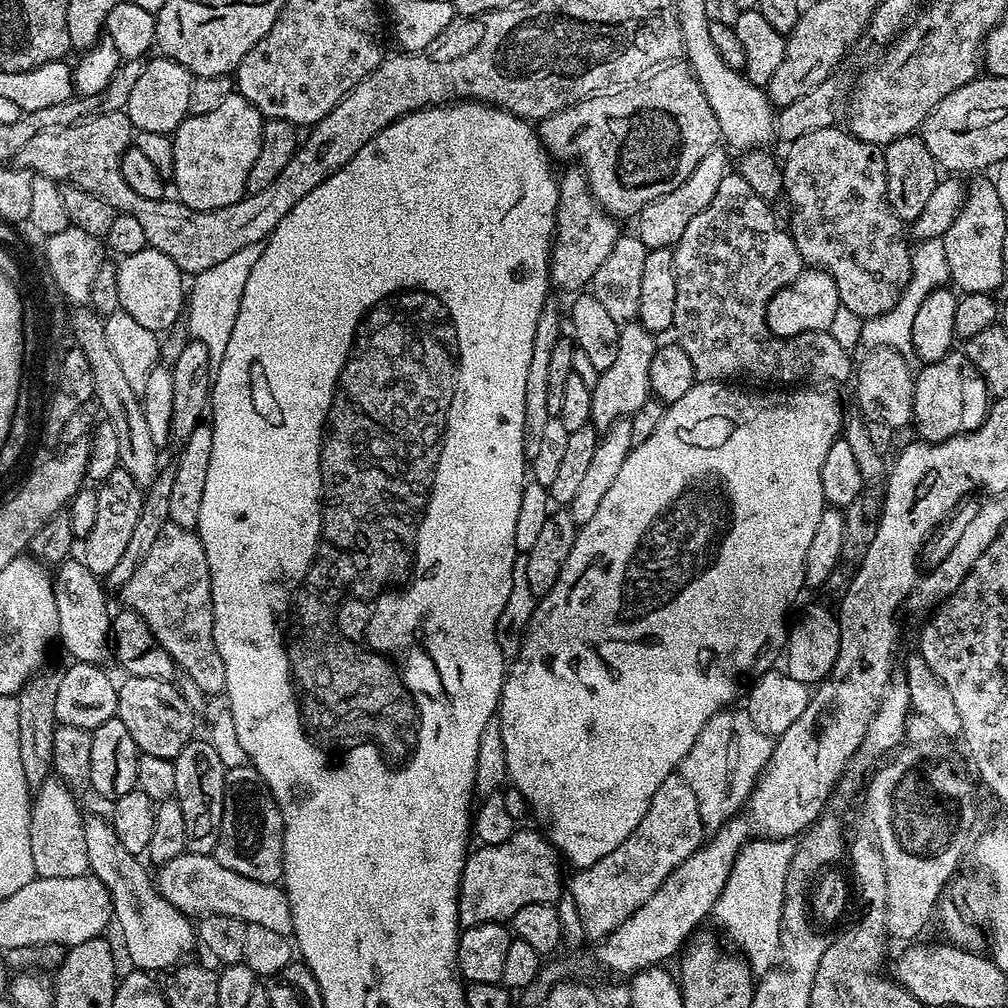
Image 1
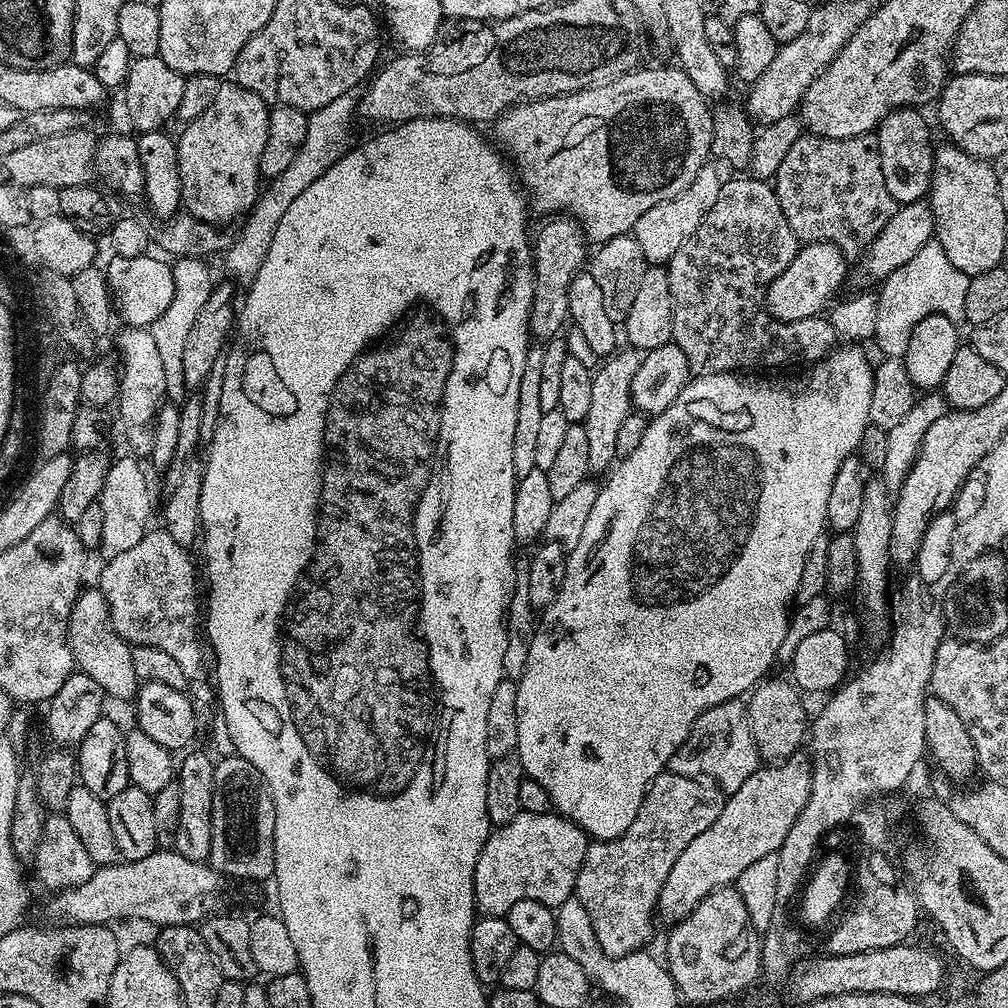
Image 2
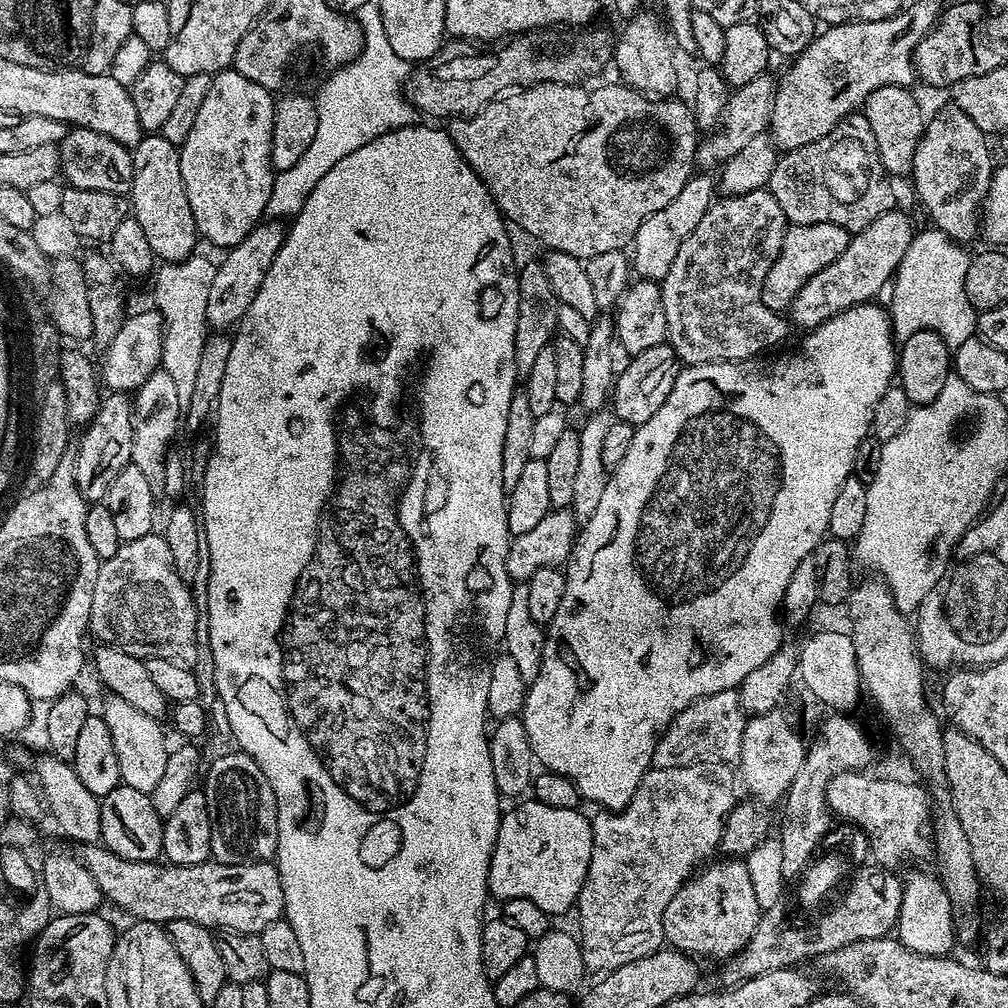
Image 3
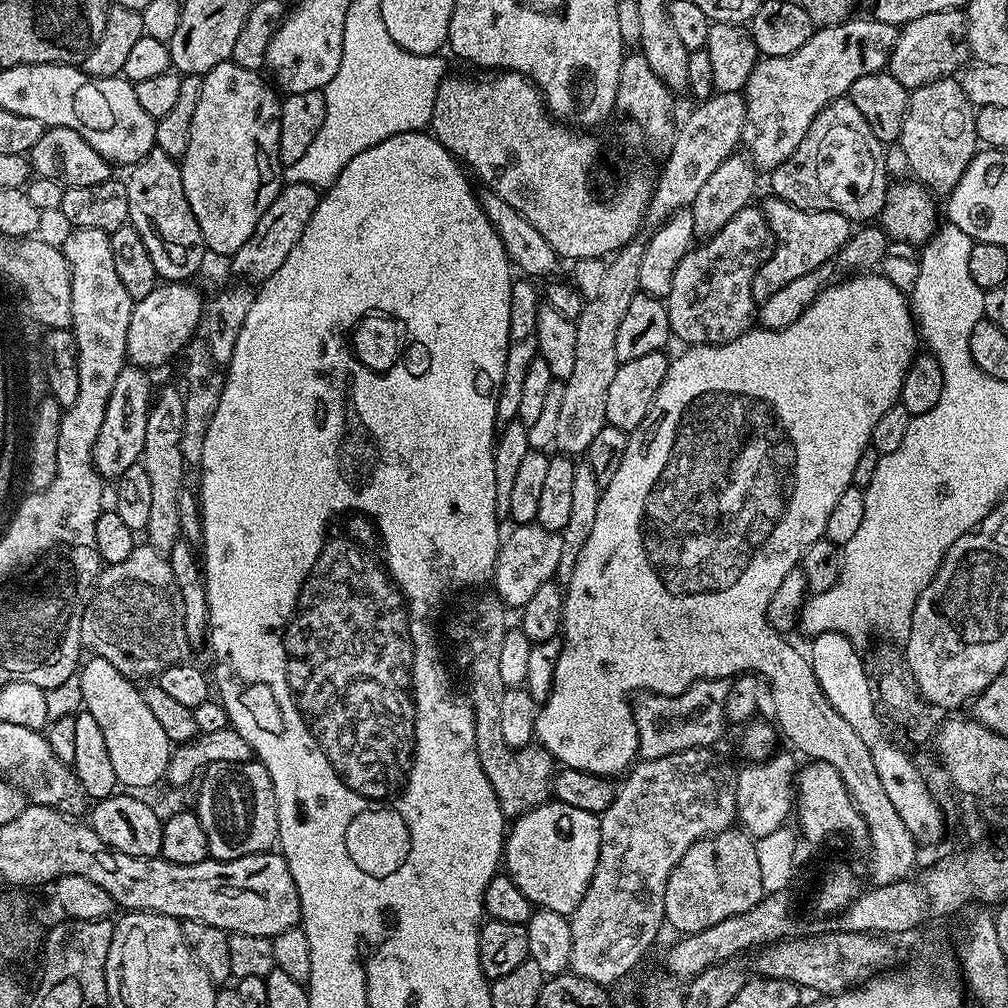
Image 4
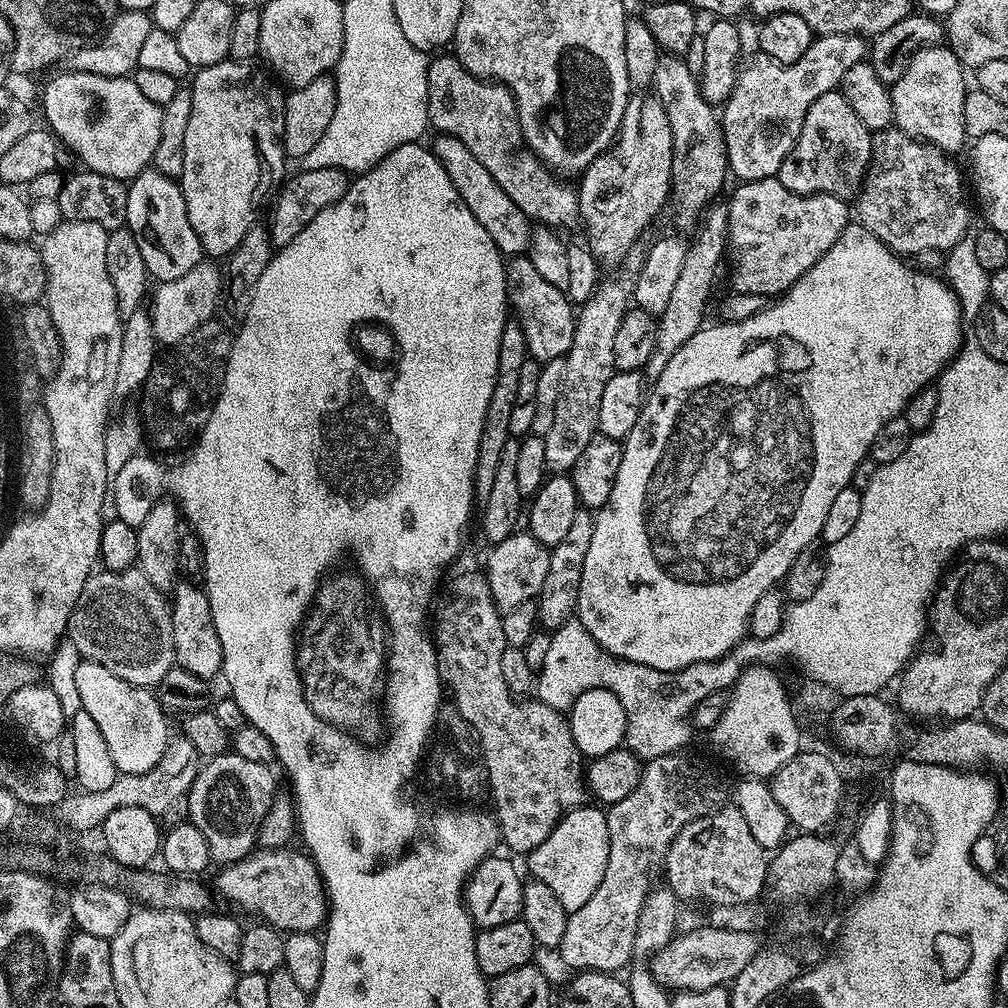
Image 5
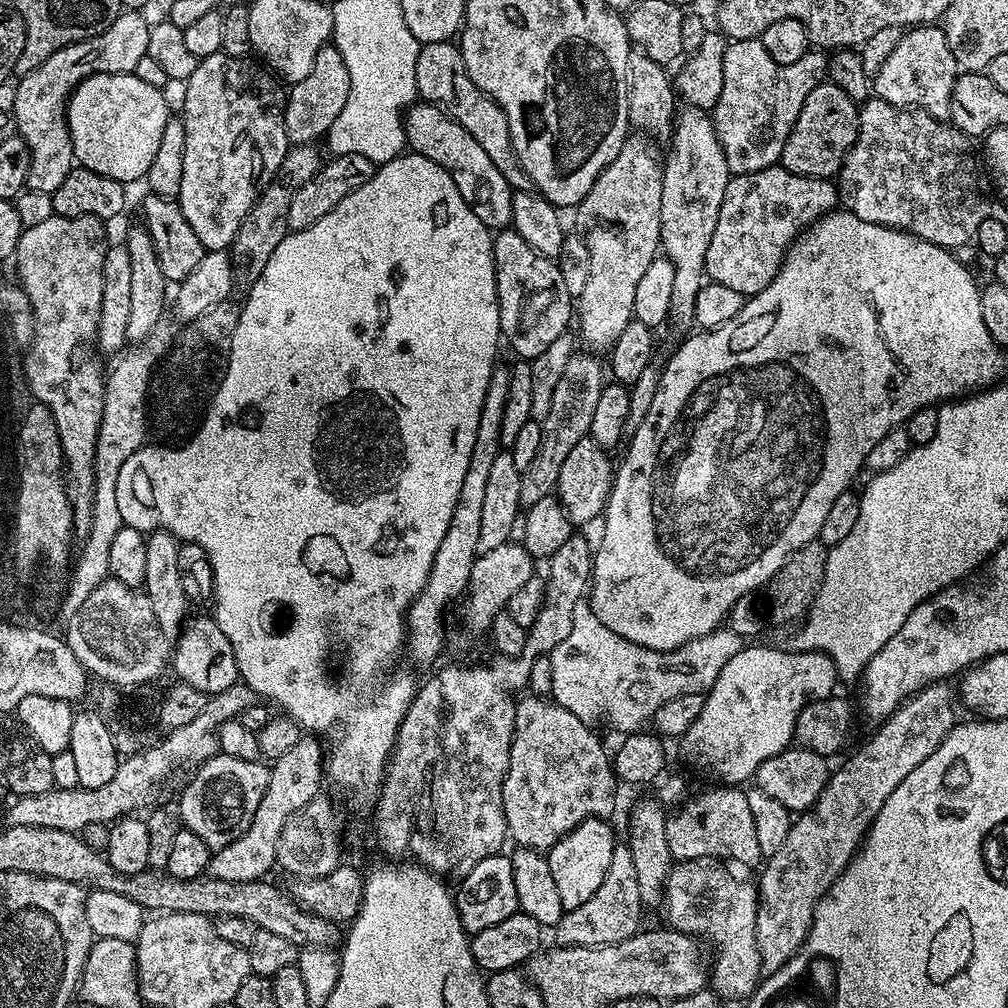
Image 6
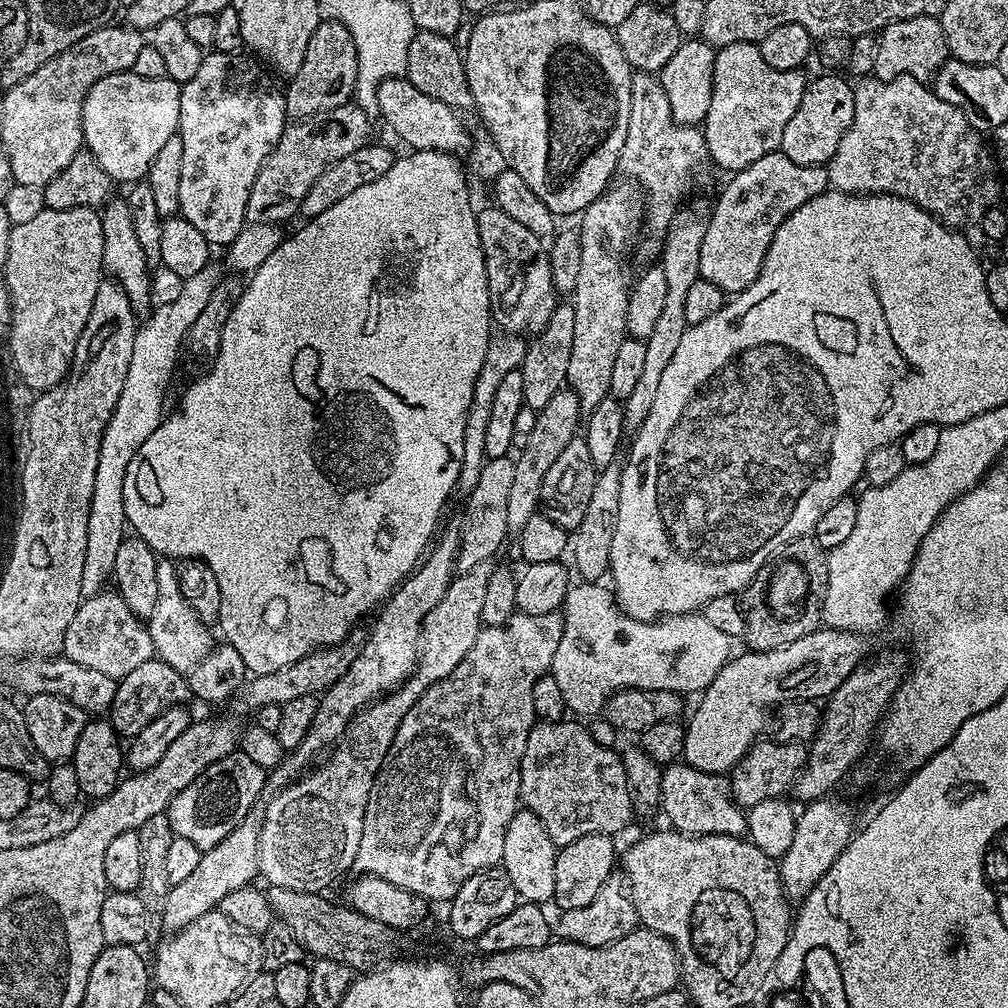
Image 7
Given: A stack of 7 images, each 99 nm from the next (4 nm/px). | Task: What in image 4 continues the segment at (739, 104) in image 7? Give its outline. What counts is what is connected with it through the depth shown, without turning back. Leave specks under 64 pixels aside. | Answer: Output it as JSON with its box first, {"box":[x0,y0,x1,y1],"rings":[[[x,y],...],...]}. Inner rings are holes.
{"box":[740,18,897,170],"rings":[[[875,18],[856,19],[817,27],[806,46],[798,46],[794,54],[757,59],[742,93],[746,114],[740,127],[740,144],[757,169],[771,170],[789,160],[798,142],[806,138],[810,122],[827,104],[847,97],[858,78],[887,69],[897,25]]]}

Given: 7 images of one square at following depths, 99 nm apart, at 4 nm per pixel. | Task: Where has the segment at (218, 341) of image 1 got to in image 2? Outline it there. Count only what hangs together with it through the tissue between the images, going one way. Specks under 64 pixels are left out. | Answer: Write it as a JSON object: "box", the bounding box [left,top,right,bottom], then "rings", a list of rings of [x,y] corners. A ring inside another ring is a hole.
{"box":[223,94,358,278],"rings":[[[349,94],[336,98],[334,102],[330,102],[330,106],[309,115],[306,142],[302,142],[302,150],[298,150],[298,158],[290,162],[290,170],[282,170],[280,176],[267,181],[260,199],[256,201],[252,211],[243,221],[244,230],[240,237],[234,240],[223,257],[225,266],[234,275],[245,276],[245,278],[255,276],[266,258],[270,242],[274,242],[274,230],[278,230],[278,222],[282,222],[282,214],[286,214],[290,202],[294,202],[294,198],[298,198],[298,194],[302,194],[302,190],[306,190],[306,186],[310,186],[314,178],[321,176],[335,160],[340,159],[341,149],[345,147],[344,139],[352,128],[352,111],[355,108],[358,108],[357,97]]]}

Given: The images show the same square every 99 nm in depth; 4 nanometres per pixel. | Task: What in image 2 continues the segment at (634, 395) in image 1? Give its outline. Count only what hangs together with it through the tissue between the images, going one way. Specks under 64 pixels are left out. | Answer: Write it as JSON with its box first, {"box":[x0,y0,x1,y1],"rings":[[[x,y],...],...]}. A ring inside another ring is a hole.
{"box":[583,346,641,473],"rings":[[[624,346],[624,349],[621,347],[612,352],[600,367],[593,371],[594,387],[592,387],[590,410],[586,413],[583,423],[590,453],[590,469],[593,473],[607,473],[617,463],[618,430],[623,420],[634,411],[630,382],[634,382],[634,374],[638,374],[640,357],[641,353],[637,349]]]}

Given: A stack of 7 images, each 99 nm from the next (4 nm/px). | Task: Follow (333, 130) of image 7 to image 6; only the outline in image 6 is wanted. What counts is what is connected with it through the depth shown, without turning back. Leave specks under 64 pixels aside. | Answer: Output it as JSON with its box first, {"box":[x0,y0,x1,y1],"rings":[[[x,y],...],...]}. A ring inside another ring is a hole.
{"box":[230,144,322,289],"rings":[[[298,144],[289,147],[278,173],[278,180],[284,184],[273,182],[257,195],[250,214],[246,214],[246,218],[242,218],[242,226],[238,226],[238,234],[230,249],[232,274],[237,289],[252,288],[256,279],[262,274],[262,270],[266,270],[266,262],[270,262],[270,254],[274,254],[274,250],[278,250],[278,242],[282,242],[282,238],[287,236],[290,231],[288,211],[293,191],[302,187],[306,182],[310,182],[310,178],[314,178],[314,174],[320,169],[321,163],[322,157],[316,146]]]}

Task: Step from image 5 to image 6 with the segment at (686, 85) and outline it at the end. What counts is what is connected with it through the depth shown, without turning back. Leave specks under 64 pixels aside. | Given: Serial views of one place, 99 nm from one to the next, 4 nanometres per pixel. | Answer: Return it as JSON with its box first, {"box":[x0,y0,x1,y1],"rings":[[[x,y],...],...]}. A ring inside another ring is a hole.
{"box":[660,106,730,322],"rings":[[[684,106],[677,111],[671,144],[668,161],[665,159],[662,164],[660,244],[663,255],[674,266],[669,317],[680,322],[684,318],[692,319],[698,290],[706,282],[706,251],[714,234],[718,213],[722,210],[722,198],[726,198],[730,173],[726,166],[726,154],[722,154],[718,134],[712,125],[712,117],[703,108]]]}

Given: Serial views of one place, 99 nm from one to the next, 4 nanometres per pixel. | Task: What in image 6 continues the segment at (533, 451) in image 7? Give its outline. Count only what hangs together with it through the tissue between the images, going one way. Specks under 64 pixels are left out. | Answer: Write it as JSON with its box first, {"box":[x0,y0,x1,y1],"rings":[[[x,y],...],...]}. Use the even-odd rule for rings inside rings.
{"box":[520,354,606,509],"rings":[[[574,354],[570,362],[566,362],[566,370],[562,370],[562,378],[558,378],[558,386],[554,386],[550,414],[546,414],[542,422],[542,446],[538,446],[534,462],[530,462],[527,470],[520,474],[520,502],[525,509],[534,506],[534,502],[539,502],[541,498],[555,493],[558,474],[570,455],[570,450],[574,450],[577,442],[590,433],[594,405],[597,404],[598,394],[604,389],[605,383],[606,376],[600,373],[600,364],[594,357]]]}

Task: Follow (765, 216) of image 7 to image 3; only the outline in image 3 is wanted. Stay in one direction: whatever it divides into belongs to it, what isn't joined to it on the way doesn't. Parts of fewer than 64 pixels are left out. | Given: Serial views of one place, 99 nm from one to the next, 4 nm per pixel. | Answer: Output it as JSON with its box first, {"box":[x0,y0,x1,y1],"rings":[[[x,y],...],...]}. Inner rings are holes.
{"box":[762,224,849,313],"rings":[[[833,224],[791,225],[782,238],[782,250],[778,258],[774,258],[774,266],[770,266],[770,274],[766,274],[766,282],[762,286],[762,302],[767,308],[778,313],[788,310],[803,284],[823,267],[834,262],[846,250],[849,239],[849,232],[842,226]]]}

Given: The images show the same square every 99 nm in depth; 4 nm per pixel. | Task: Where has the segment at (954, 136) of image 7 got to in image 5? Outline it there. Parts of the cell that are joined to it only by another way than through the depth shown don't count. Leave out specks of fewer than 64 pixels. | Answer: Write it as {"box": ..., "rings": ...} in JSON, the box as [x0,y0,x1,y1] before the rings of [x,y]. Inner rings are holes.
{"box":[854,126,970,256],"rings":[[[889,126],[872,137],[872,161],[864,173],[863,185],[855,197],[854,212],[857,221],[867,232],[874,234],[892,252],[899,256],[924,254],[926,252],[947,252],[969,233],[970,196],[966,191],[966,176],[956,169],[951,155],[945,154],[922,140],[908,136],[895,126]]]}

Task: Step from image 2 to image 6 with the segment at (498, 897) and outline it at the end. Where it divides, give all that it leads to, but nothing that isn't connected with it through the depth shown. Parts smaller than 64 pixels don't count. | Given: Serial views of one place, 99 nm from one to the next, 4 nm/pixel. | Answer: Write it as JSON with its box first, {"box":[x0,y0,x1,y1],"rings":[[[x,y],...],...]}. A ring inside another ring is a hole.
{"box":[547,816,618,912],"rings":[[[595,816],[582,822],[574,830],[570,830],[563,838],[547,849],[548,865],[554,882],[558,885],[558,895],[562,897],[565,912],[582,906],[602,886],[602,878],[606,878],[606,870],[610,870],[610,858],[614,858],[614,850],[618,837],[612,833],[607,819]]]}

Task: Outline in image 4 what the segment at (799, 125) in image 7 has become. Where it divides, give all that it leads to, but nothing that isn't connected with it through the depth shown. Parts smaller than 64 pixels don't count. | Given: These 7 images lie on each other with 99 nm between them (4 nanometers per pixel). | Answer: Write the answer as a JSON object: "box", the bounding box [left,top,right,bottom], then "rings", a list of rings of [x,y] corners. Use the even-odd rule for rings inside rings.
{"box":[771,98,890,222],"rings":[[[847,98],[835,100],[810,122],[806,138],[798,142],[792,157],[771,169],[771,195],[807,212],[837,212],[853,222],[875,221],[890,187],[884,152],[885,145],[874,138],[874,130],[870,130],[858,106]]]}

